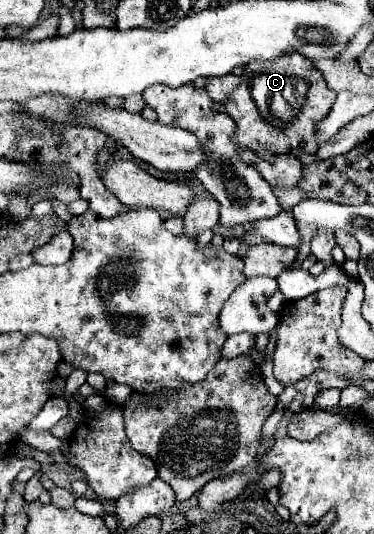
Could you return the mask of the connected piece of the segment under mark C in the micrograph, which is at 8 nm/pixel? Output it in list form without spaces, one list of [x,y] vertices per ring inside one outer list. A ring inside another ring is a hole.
[[[293,52],[271,62],[247,64],[241,84],[223,104],[223,112],[227,112],[237,124],[235,142],[257,156],[301,156],[317,152],[315,124],[325,118],[333,100],[335,92],[325,84],[321,70],[305,56]]]

